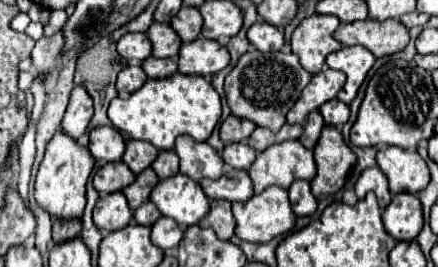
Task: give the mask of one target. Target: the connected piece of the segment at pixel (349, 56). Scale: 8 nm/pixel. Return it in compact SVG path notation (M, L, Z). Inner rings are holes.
M344 46L326 58L326 64L330 68L342 70L346 74L346 84L338 92L338 100L350 104L356 98L358 88L362 86L368 70L372 68L374 62L376 62L376 58L372 56L372 52L366 52L366 48L362 48L362 46Z

